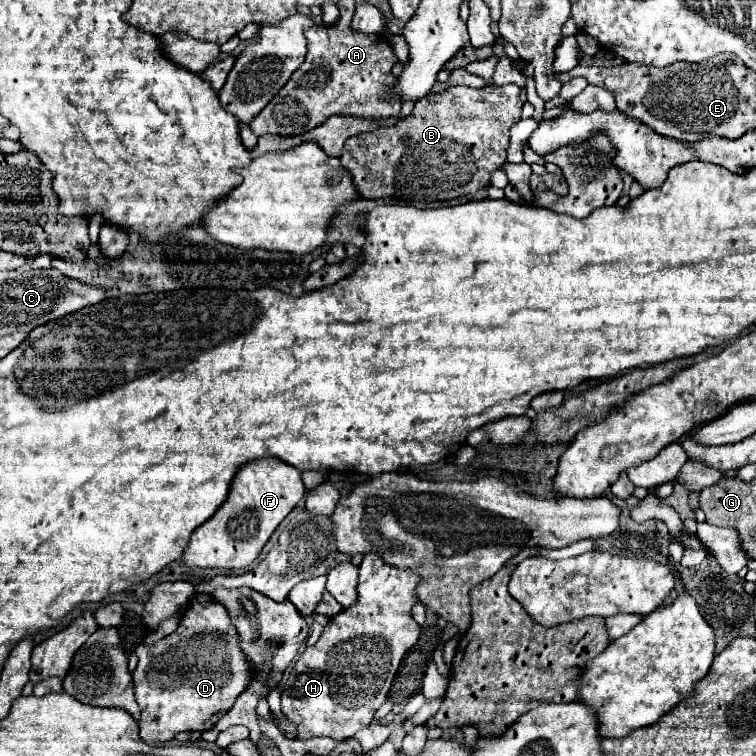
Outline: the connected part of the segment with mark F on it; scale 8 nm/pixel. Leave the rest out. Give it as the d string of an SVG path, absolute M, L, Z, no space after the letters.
M263 457L249 461L239 467L235 473L229 495L215 511L215 515L197 527L191 535L191 541L183 553L187 567L217 567L217 569L243 569L249 567L263 545L269 541L277 525L291 513L291 509L305 497L305 485L301 471L289 463Z

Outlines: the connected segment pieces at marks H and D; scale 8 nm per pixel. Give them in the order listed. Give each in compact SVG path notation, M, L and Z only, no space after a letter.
M367 553L359 567L359 585L357 585L357 603L343 609L325 625L319 641L313 647L307 647L295 667L293 677L289 677L287 687L281 693L281 711L287 721L297 729L297 739L313 737L333 737L337 741L349 739L359 729L367 727L373 721L375 711L387 699L393 677L399 669L403 655L417 643L421 627L411 617L413 605L417 599L417 585L421 577L415 571L405 571L389 567L379 555Z
M195 593L187 605L185 615L179 621L179 627L171 635L167 635L159 643L153 643L151 647L135 649L139 663L137 663L137 669L133 671L133 689L135 689L135 699L141 707L141 721L139 721L141 739L147 745L151 745L157 741L161 743L171 741L181 731L207 731L215 727L217 719L233 707L237 697L249 687L253 679L257 681L269 679L269 671L271 671L269 651L273 651L273 641L265 645L265 659L263 659L261 671L255 671L247 655L243 655L241 651L241 639L225 607L217 603L213 595Z

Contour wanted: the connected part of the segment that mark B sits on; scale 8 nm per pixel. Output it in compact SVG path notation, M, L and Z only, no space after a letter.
M505 85L505 87L483 87L483 89L471 89L471 87L449 87L449 89L443 89L439 93L431 93L427 99L421 99L413 113L409 117L403 117L399 119L397 125L391 125L391 127L379 127L375 129L373 133L361 133L361 135L355 135L355 137L349 137L345 141L345 147L343 147L343 153L339 157L341 165L347 167L351 179L353 179L353 185L357 189L357 193L365 199L379 199L379 197L393 197L393 199L401 199L401 201L421 201L421 203L427 203L427 201L453 201L457 197L463 197L463 195L473 195L477 193L479 189L483 187L489 187L489 179L491 179L491 173L495 169L499 169L503 163L505 163L505 151L507 151L507 145L509 145L509 129L511 125L519 119L519 113L521 113L521 99L519 99L519 87L517 85Z

